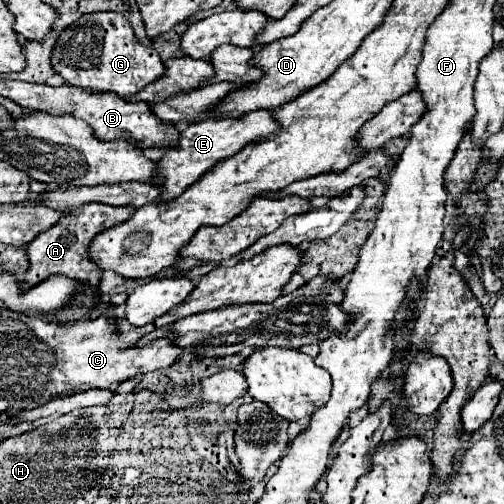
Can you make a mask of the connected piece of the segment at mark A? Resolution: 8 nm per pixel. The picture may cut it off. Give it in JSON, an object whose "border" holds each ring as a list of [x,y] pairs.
{"border":[[[85,203],[77,209],[69,209],[67,213],[61,215],[61,219],[49,227],[47,231],[39,233],[29,245],[27,245],[27,255],[29,255],[29,271],[25,273],[25,285],[23,289],[29,289],[33,285],[37,285],[41,279],[59,273],[59,275],[67,275],[73,277],[77,281],[89,281],[89,285],[93,289],[97,289],[99,277],[101,277],[101,269],[93,267],[93,261],[89,259],[89,255],[85,255],[85,247],[89,247],[93,235],[129,219],[133,215],[133,207],[123,205],[123,207],[115,207],[115,205],[103,205],[103,203]]]}

